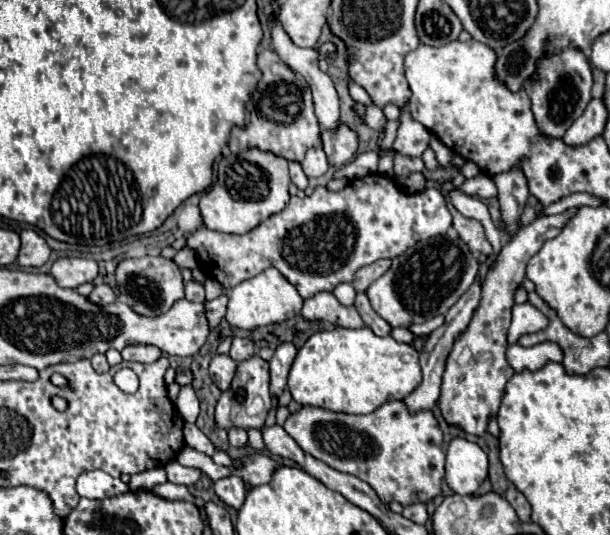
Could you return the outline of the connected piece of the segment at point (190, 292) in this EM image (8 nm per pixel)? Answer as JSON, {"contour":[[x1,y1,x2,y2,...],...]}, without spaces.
{"contour":[[198,282,186,284,186,300,188,302,204,302,204,286]]}

